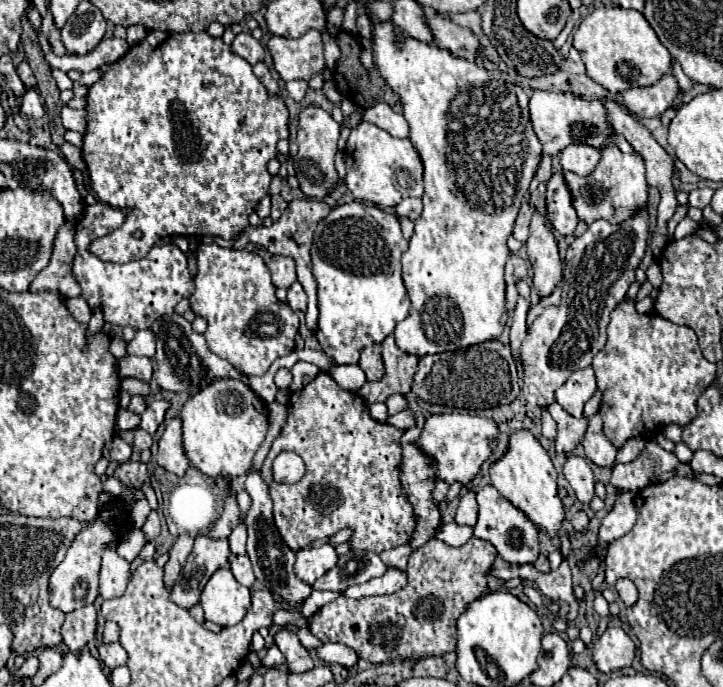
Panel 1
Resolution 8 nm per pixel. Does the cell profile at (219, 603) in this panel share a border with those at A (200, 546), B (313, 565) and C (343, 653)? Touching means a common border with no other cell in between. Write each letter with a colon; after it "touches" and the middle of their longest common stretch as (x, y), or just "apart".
A: touches (207, 582)
B: apart
C: apart

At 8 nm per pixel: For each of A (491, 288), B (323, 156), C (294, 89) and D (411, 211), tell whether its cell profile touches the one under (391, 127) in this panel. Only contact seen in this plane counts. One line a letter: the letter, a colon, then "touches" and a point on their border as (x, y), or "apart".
A: touches (407, 123)
B: apart
C: apart
D: apart

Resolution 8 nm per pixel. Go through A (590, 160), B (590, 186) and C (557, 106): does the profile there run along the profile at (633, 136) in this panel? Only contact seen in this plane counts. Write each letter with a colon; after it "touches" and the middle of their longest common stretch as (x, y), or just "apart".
A: apart
B: touches (644, 167)
C: touches (607, 117)

